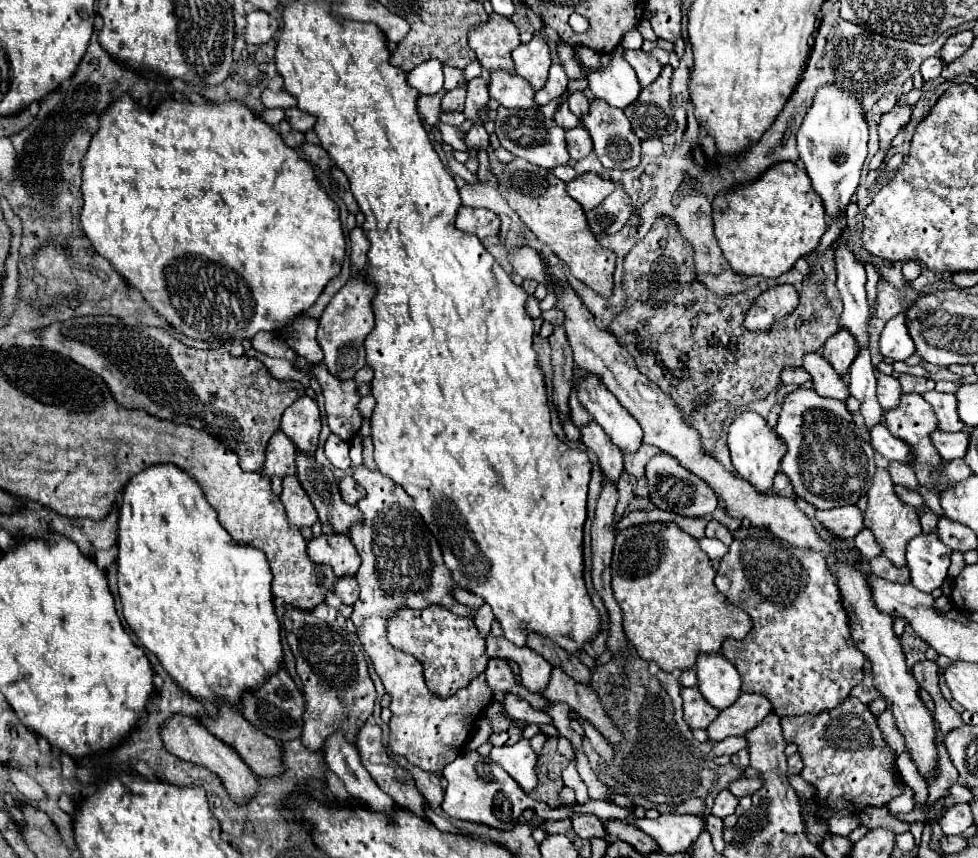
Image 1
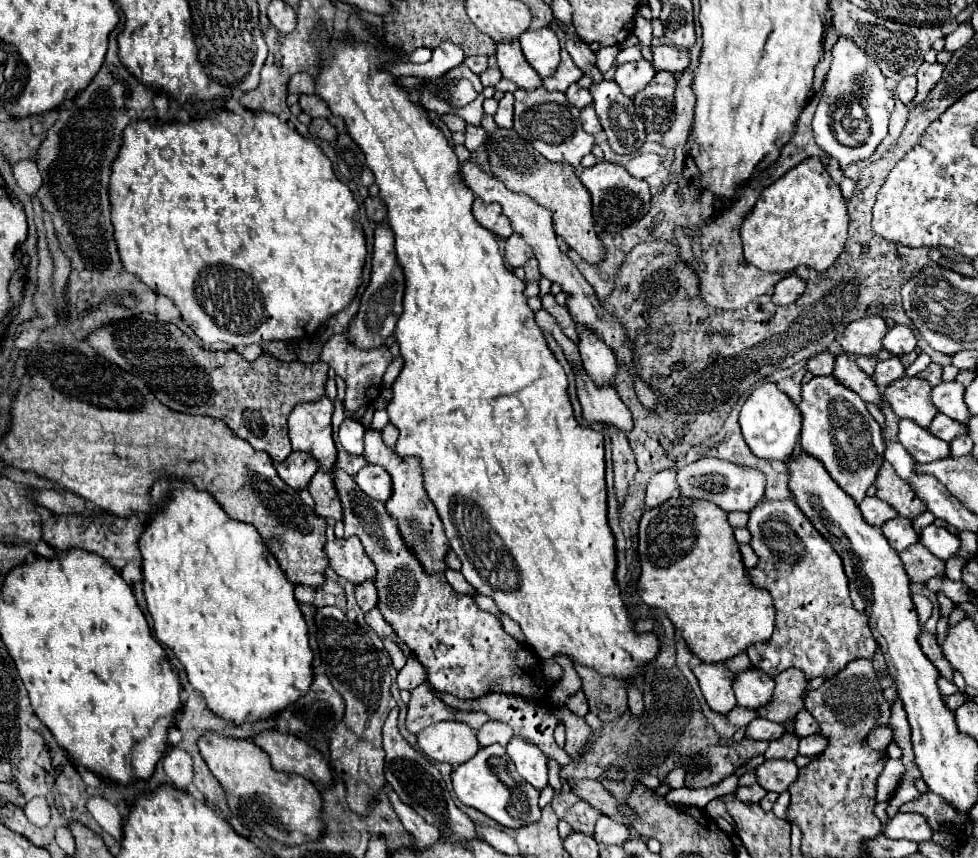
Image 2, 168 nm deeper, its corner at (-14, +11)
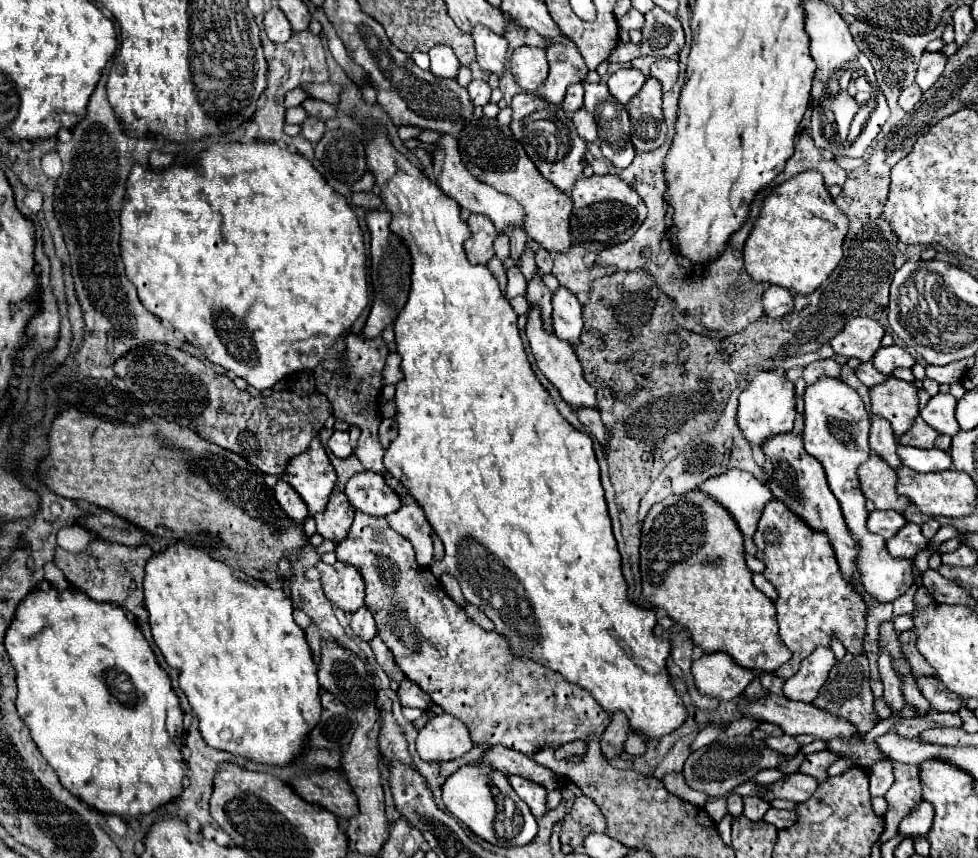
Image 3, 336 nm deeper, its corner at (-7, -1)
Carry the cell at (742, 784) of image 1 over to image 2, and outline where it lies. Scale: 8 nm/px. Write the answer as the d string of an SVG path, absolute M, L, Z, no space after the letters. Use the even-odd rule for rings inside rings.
M765 760L757 768L757 782L769 792L785 792L797 780L797 764L785 760Z

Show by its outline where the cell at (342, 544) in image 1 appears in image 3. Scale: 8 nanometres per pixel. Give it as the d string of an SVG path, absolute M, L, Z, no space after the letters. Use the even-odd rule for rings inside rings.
M318 562L316 568L322 574L322 588L338 608L344 612L354 612L364 604L364 578L354 566L344 562L324 564Z

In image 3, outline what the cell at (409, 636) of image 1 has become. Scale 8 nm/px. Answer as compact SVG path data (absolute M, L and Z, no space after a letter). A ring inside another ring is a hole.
M354 512L352 528L348 536L338 542L336 558L360 570L366 582L366 606L376 618L378 636L390 648L406 678L416 682L434 700L434 704L444 708L446 714L460 718L470 730L474 744L500 744L532 756L546 746L558 748L578 738L586 740L590 732L600 736L608 726L608 714L596 704L588 690L564 680L556 672L548 672L548 668L528 660L526 656L516 656L508 648L508 640L504 640L504 636L486 632L468 618L464 608L444 592L440 580L436 580L428 568L420 568L416 564L412 544L392 530L384 518Z

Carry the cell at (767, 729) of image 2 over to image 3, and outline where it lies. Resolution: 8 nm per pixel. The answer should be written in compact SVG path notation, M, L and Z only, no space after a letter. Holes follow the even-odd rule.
M786 734L780 738L766 738L764 744L766 744L766 748L776 750L776 752L786 754L786 756L794 756L800 750L800 744L792 736L786 736Z

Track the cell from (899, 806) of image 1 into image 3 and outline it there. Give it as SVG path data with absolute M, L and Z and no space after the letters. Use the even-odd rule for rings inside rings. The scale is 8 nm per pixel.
M888 762L874 764L870 768L870 796L884 796L886 790L892 786L892 766Z

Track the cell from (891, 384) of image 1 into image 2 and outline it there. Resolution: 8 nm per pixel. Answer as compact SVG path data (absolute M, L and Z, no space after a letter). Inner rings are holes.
M893 356L893 358L889 358L889 360L877 362L873 378L875 378L875 382L879 384L879 388L883 390L885 386L889 386L891 382L895 382L895 380L897 380L899 376L903 376L903 374L905 374L903 364L899 362L899 358L897 358L897 356Z

